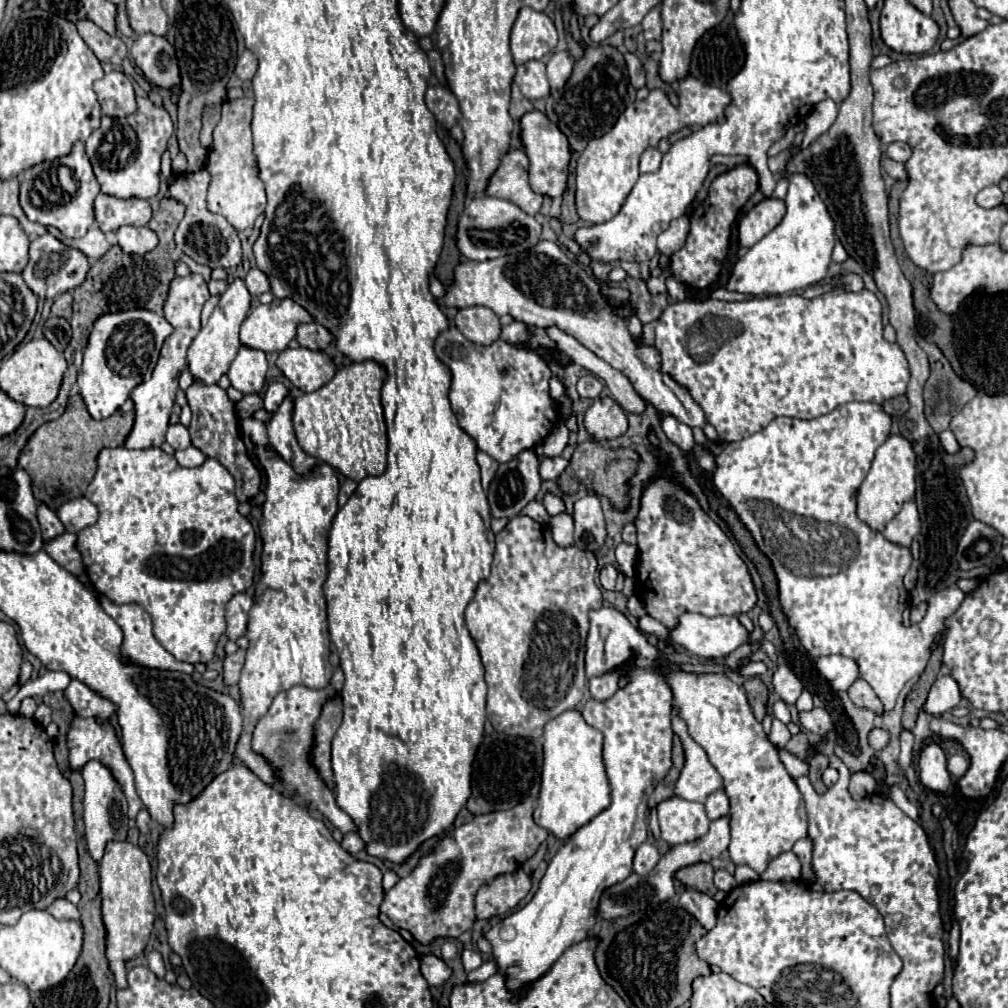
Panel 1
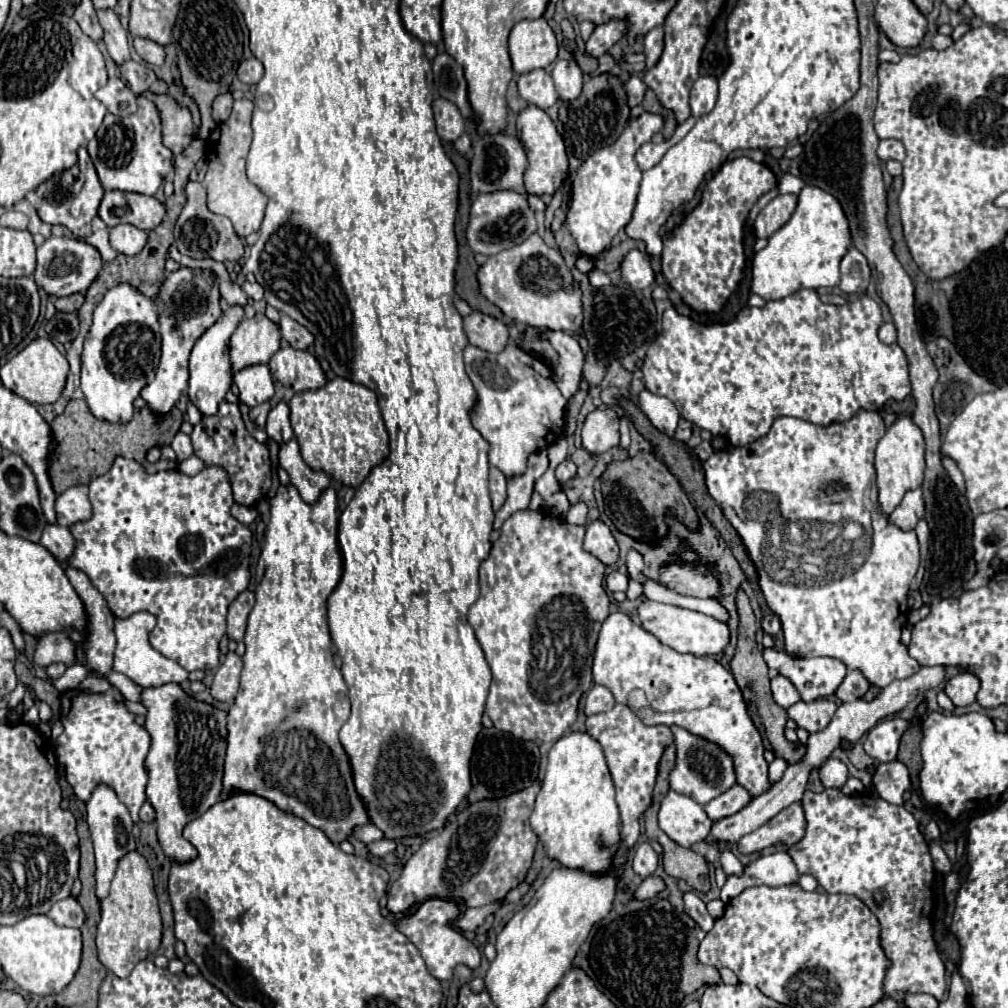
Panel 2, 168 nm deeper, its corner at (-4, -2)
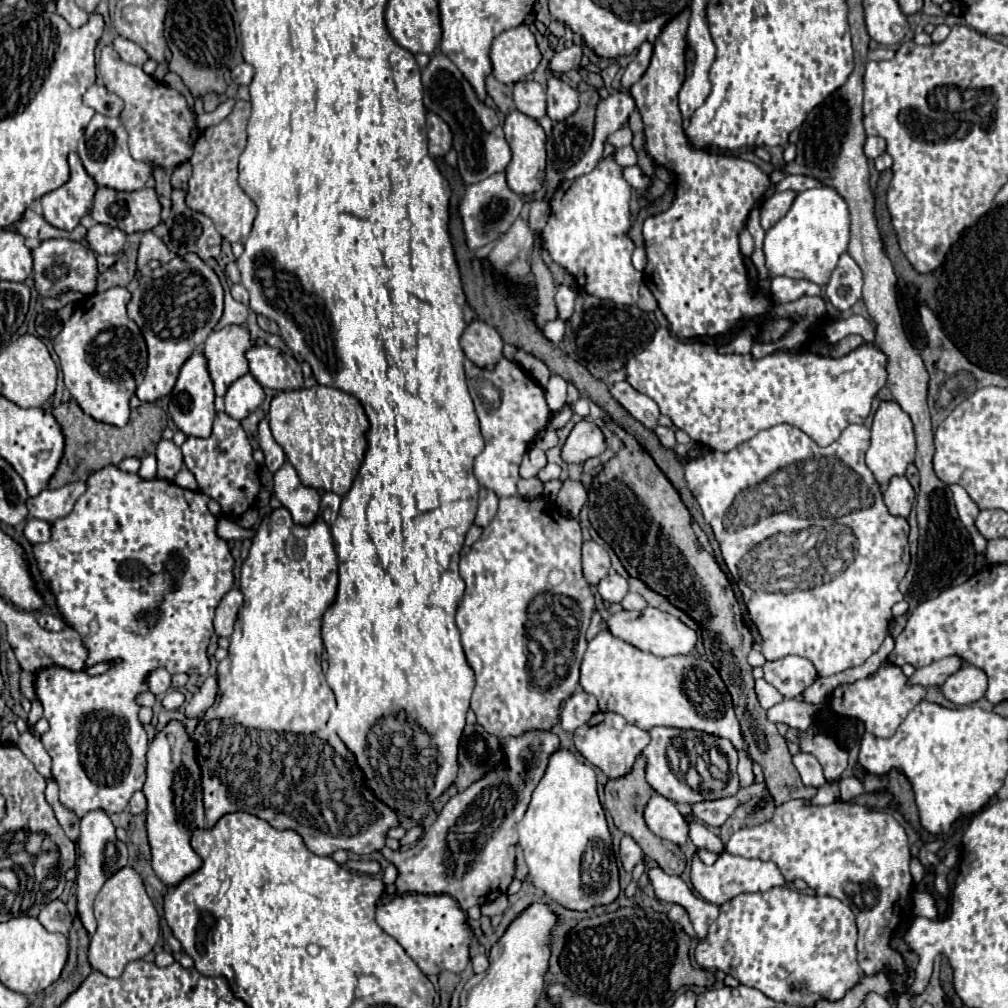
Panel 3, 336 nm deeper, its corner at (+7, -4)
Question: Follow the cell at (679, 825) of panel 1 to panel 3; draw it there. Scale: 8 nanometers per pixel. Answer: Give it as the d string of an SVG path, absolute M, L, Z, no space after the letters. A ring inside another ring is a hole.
M654 794L644 810L644 818L648 828L664 838L670 840L678 846L684 846L688 840L688 822L686 818L678 812L676 804L660 794Z

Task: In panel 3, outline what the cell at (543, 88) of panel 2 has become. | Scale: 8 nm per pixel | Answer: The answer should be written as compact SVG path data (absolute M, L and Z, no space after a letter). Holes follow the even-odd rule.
M534 80L516 82L512 88L512 98L514 98L516 108L530 118L538 120L546 114L546 92Z

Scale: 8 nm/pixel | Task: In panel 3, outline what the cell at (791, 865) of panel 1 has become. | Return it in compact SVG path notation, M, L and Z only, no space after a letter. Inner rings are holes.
M724 852L722 856L718 856L718 860L712 866L704 866L698 858L698 854L692 860L692 886L696 888L696 892L712 902L712 904L724 904L728 900L732 900L734 896L742 894L742 892L766 892L774 886L784 886L786 880L780 874L780 870L776 868L776 864L772 862L764 862L764 860L748 860L742 856L732 856L728 852Z

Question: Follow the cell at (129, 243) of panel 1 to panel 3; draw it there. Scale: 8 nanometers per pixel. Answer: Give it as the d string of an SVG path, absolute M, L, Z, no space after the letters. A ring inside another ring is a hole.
M96 224L86 234L88 246L98 254L118 254L126 244L126 234L120 228L112 228L106 224Z

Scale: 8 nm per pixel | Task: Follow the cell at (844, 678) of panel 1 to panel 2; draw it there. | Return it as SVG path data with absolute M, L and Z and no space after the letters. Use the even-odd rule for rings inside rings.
M773 648L765 650L765 662L793 682L803 702L835 694L835 686L847 674L843 662L835 662L835 658L793 658Z

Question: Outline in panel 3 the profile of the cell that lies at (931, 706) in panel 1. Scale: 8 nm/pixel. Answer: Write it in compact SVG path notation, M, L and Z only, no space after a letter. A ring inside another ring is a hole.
M964 664L942 686L942 694L946 696L946 700L958 706L980 700L984 692L986 692L986 674L970 664Z

